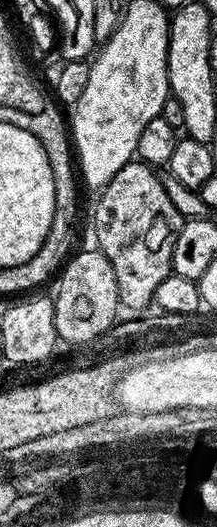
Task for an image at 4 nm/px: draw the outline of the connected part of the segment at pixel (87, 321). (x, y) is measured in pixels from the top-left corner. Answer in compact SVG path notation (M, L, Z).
M98 248L77 251L65 263L58 278L58 292L54 294L54 324L57 337L64 343L84 344L107 333L120 312L117 277L113 265Z

